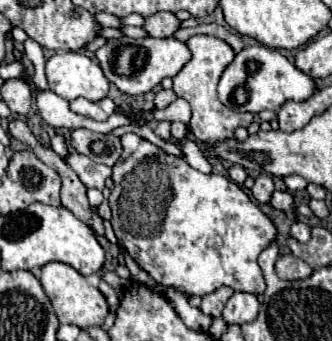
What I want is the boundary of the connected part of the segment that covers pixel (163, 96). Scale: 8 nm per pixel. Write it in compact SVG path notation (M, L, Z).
M160 89L158 93L156 93L156 109L164 109L164 107L168 107L172 101L176 99L176 93L172 91L172 89Z

